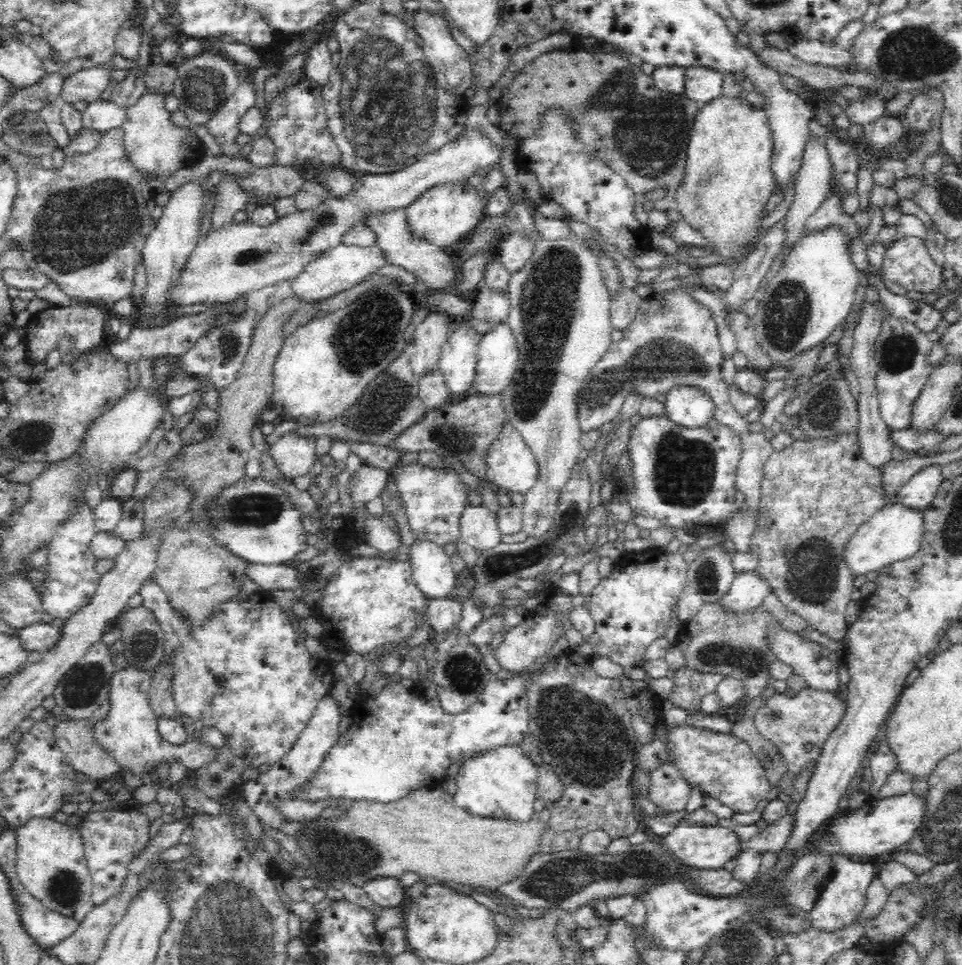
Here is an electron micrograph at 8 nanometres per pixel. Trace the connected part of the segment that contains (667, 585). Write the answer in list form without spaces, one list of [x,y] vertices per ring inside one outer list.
[[[668,543],[652,545],[645,551],[636,551],[627,557],[622,557],[610,568],[608,576],[600,576],[596,586],[586,597],[585,605],[588,608],[589,617],[594,622],[595,633],[601,641],[610,649],[609,657],[616,663],[629,669],[640,665],[644,660],[644,650],[656,638],[665,634],[670,626],[674,606],[688,585],[689,565],[686,554],[682,550],[672,550]]]

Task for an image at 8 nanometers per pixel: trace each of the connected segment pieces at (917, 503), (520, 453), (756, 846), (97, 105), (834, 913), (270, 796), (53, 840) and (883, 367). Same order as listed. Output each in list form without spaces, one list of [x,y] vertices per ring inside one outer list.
[[[940,462],[926,464],[902,485],[901,503],[924,510],[939,494],[939,486],[944,480],[943,466]]]
[[[512,424],[487,447],[484,461],[498,485],[522,495],[534,484],[538,472],[530,446]]]
[[[785,815],[780,820],[776,820],[774,824],[759,829],[754,836],[750,836],[746,842],[742,842],[742,850],[751,850],[760,855],[775,852],[782,846],[791,820],[792,816]]]
[[[100,99],[86,103],[80,106],[82,126],[102,132],[111,126],[118,126],[123,121],[123,114],[126,111],[120,111],[114,107],[112,102],[106,102]]]
[[[838,850],[832,851],[830,855],[836,872],[828,884],[817,890],[814,904],[808,911],[812,916],[814,927],[826,932],[837,930],[856,920],[858,914],[865,908],[865,891],[875,869],[872,862],[852,862],[848,860],[847,855]]]
[[[328,694],[323,701],[320,701],[307,725],[299,731],[293,745],[278,760],[270,764],[266,772],[241,783],[244,800],[254,814],[253,820],[258,820],[258,824],[266,832],[284,834],[286,826],[292,824],[292,817],[284,811],[284,804],[303,798],[304,792],[308,794],[308,790],[314,786],[316,776],[319,770],[322,770],[329,750],[332,750],[332,746],[338,742],[339,721],[338,705]]]
[[[50,817],[32,818],[14,831],[17,842],[16,869],[30,893],[50,910],[70,918],[76,925],[95,908],[92,900],[93,878],[87,865],[78,830]]]
[[[889,315],[884,318],[871,344],[871,360],[875,364],[873,377],[874,394],[882,420],[890,432],[902,431],[908,424],[910,403],[918,396],[927,378],[933,372],[929,352],[932,342],[918,322]]]

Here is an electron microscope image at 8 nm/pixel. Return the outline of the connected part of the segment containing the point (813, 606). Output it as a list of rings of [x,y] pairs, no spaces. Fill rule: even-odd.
[[[856,424],[854,428],[850,428],[849,432],[841,432],[836,434],[828,434],[828,436],[819,437],[809,437],[804,440],[792,440],[790,444],[786,444],[782,450],[774,450],[770,454],[770,458],[764,462],[762,468],[762,480],[760,480],[760,498],[758,498],[758,506],[756,510],[756,518],[754,524],[752,524],[752,530],[750,530],[750,536],[748,536],[748,550],[745,554],[750,554],[756,558],[756,566],[751,571],[752,575],[756,579],[760,580],[768,588],[768,593],[772,592],[776,595],[776,598],[780,600],[780,604],[794,616],[802,618],[802,622],[820,633],[824,638],[829,638],[831,642],[836,642],[836,640],[841,641],[846,633],[846,614],[848,608],[848,602],[851,601],[850,595],[856,587],[856,576],[855,571],[850,567],[848,563],[848,542],[850,538],[854,536],[854,533],[859,528],[863,522],[868,521],[868,518],[872,517],[882,506],[887,503],[884,499],[884,494],[882,491],[882,472],[879,466],[869,462],[861,452],[861,447],[859,446],[858,438],[859,424]]]

